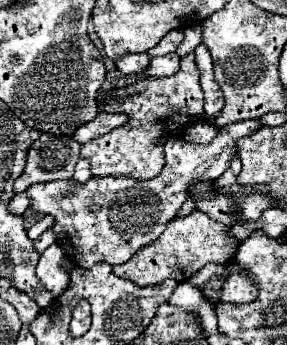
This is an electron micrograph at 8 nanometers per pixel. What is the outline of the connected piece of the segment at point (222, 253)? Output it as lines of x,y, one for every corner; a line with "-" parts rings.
196,210
186,218
174,218
156,242
142,248
128,264
114,266
114,272
116,276
132,280
134,284
140,286
156,286
168,278
182,284
188,282
208,262
226,264
228,260
234,258
236,248
238,248
238,240
236,236
230,234
230,226
216,224
204,212

